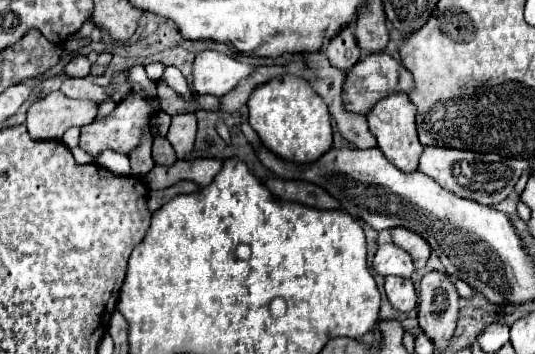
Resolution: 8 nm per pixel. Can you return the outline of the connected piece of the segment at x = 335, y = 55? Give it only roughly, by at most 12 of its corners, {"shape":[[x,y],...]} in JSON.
{"shape":[[353,23],[339,29],[325,53],[337,69],[349,71],[361,49]]}

